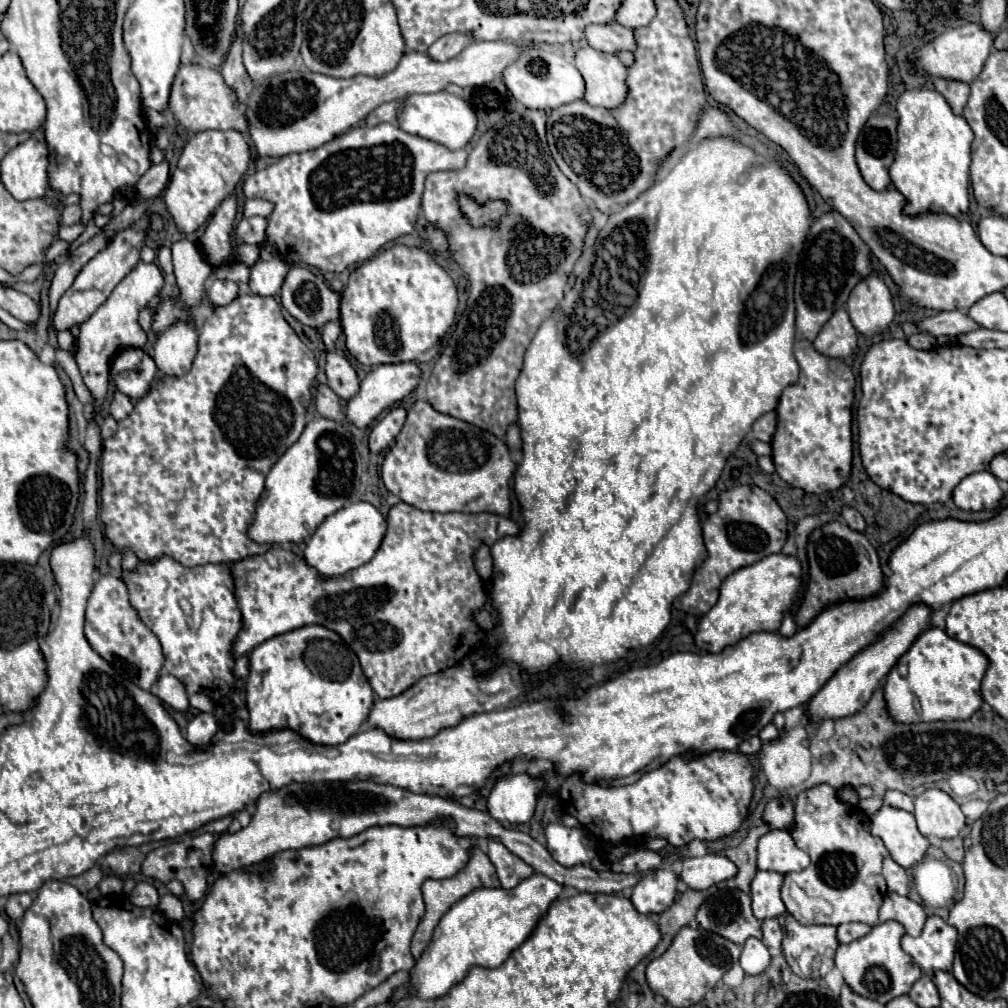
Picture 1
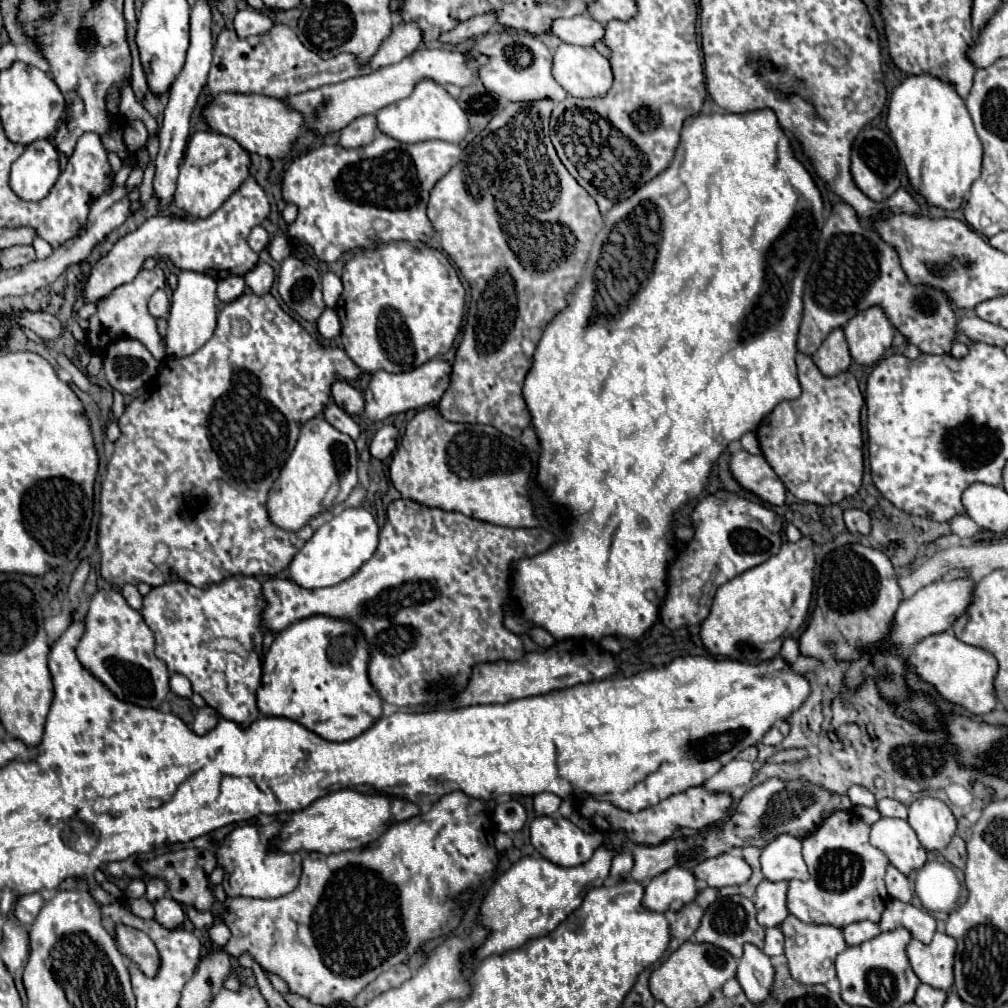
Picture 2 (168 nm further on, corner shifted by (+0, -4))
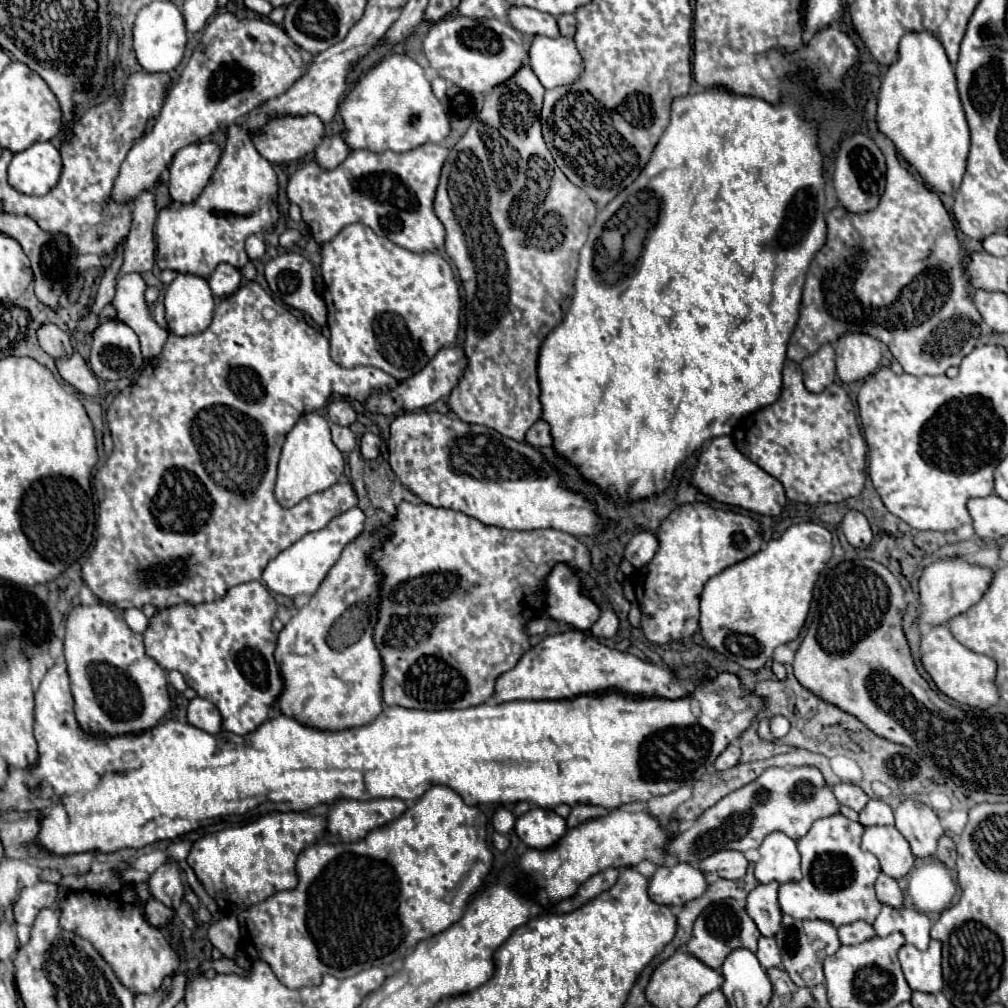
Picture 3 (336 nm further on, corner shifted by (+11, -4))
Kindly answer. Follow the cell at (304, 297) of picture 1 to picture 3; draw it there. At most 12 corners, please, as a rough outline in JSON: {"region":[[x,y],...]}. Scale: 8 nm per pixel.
{"region":[[297,252],[265,266],[271,292],[327,324],[313,266]]}

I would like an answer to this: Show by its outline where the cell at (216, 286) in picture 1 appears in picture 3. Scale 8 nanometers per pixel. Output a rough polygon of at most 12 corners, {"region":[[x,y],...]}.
{"region":[[229,264],[209,278],[211,292],[219,298],[241,286],[241,270]]}

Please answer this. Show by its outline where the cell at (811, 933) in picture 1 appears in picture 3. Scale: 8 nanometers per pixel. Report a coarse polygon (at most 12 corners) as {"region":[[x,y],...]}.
{"region":[[787,914],[775,940],[797,986],[825,980],[823,960],[841,946],[825,920]]}

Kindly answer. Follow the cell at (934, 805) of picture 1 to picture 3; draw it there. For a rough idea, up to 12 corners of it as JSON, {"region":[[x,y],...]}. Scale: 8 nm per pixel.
{"region":[[917,800],[895,808],[895,828],[915,856],[933,856],[937,814]]}

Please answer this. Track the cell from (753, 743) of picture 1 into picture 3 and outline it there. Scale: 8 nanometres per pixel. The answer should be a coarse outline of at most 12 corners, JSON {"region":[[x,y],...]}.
{"region":[[731,742],[715,760],[715,770],[723,772],[739,764],[741,748]]}

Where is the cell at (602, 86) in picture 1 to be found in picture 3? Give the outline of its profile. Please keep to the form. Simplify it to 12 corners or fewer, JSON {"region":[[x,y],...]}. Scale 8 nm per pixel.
{"region":[[535,36],[533,72],[547,90],[573,84],[583,60],[565,36]]}

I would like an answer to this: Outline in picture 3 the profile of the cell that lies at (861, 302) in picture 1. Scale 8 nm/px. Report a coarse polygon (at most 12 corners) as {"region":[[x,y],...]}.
{"region":[[847,332],[835,344],[841,382],[877,372],[881,342]]}

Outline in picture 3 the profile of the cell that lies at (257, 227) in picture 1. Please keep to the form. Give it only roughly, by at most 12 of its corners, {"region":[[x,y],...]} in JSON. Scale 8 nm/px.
{"region":[[249,236],[245,242],[251,260],[263,258],[265,244],[259,236]]}

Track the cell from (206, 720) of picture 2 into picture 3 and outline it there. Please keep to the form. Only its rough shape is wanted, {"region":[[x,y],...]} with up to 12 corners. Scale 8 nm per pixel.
{"region":[[203,698],[189,702],[187,722],[209,734],[221,732],[217,708]]}

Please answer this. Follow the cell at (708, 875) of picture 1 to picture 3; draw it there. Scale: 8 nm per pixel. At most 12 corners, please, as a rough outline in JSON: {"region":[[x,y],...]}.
{"region":[[715,852],[701,860],[705,874],[737,880],[745,876],[741,852]]}

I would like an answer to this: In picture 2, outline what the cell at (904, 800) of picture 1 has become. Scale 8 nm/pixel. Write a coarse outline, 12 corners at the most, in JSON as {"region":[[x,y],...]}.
{"region":[[894,798],[878,800],[882,816],[906,818],[908,808]]}

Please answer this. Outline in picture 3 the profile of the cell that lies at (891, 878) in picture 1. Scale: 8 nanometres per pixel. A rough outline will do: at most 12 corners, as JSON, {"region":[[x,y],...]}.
{"region":[[887,874],[875,882],[881,904],[901,908],[903,894],[899,884]]}

